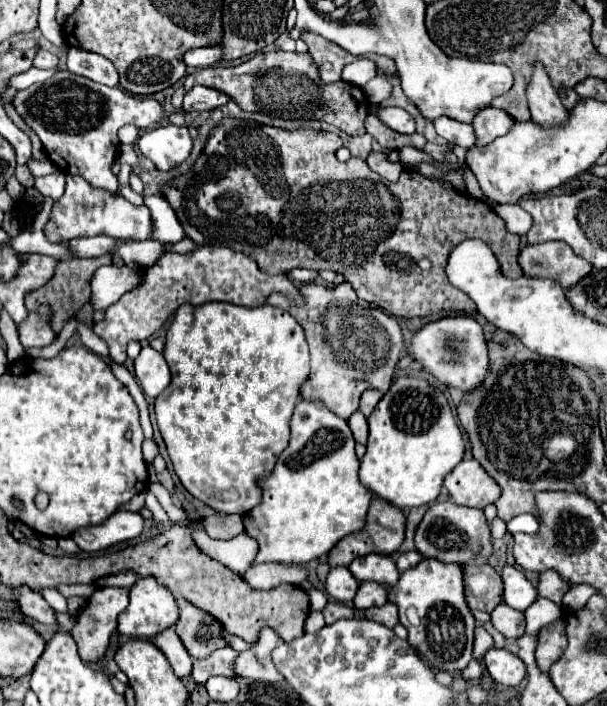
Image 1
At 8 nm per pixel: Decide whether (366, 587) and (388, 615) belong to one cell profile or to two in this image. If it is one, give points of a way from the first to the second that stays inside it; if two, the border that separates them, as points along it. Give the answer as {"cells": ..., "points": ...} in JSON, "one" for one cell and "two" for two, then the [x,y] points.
{"cells":"two","points":[[362,613],[364,611],[367,611],[369,608],[372,608],[373,606],[384,606],[388,601]]}

